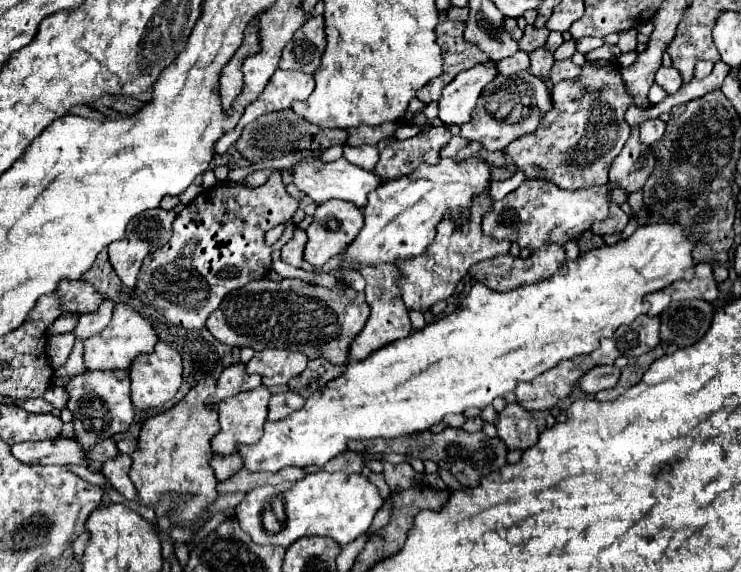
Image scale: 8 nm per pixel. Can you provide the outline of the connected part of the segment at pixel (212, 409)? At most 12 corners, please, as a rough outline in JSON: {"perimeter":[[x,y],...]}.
{"perimeter":[[214,380],[144,420],[130,478],[144,506],[192,526],[216,500]]}

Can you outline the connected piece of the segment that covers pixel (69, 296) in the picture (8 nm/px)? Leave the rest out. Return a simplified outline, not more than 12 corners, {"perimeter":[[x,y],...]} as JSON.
{"perimeter":[[84,280],[60,282],[66,312],[92,312],[102,294]]}

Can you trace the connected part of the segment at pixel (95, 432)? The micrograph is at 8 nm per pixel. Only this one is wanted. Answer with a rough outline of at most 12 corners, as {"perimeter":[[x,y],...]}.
{"perimeter":[[130,370],[70,378],[76,440],[126,432],[134,420]]}

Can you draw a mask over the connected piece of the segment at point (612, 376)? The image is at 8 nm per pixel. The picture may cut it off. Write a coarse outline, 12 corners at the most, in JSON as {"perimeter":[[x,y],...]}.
{"perimeter":[[596,366],[580,388],[596,394],[614,388],[620,378],[618,366]]}

